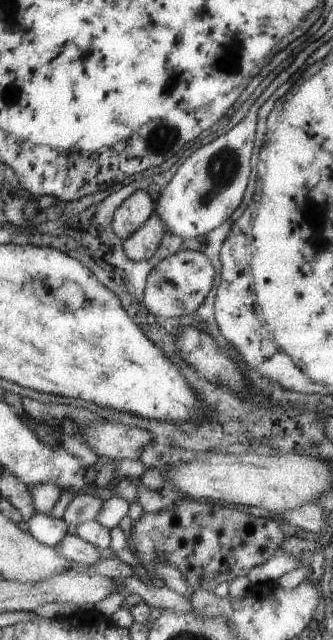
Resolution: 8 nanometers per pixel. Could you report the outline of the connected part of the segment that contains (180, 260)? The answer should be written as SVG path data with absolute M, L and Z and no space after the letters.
M179 249L160 260L146 277L142 303L144 308L155 316L163 318L191 314L203 302L213 284L213 266L211 262L191 249Z

